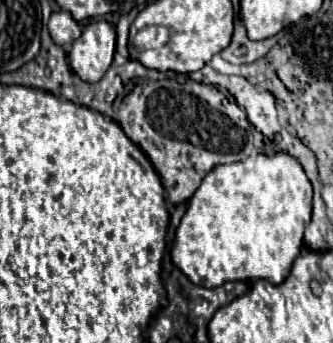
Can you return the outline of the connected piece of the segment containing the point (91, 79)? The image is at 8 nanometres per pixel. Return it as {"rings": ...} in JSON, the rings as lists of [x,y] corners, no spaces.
{"rings":[[[91,21],[69,51],[71,69],[87,83],[97,83],[109,69],[115,54],[115,27],[101,21]]]}

